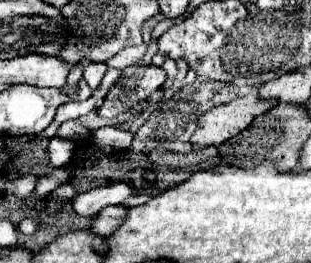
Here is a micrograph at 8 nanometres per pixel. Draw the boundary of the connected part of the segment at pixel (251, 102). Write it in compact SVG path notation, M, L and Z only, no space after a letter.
M252 90L250 94L236 98L228 104L216 106L202 114L196 122L196 132L192 134L190 142L204 148L204 146L218 146L228 138L236 136L240 130L248 126L256 116L274 108L276 102L260 100L258 92Z

